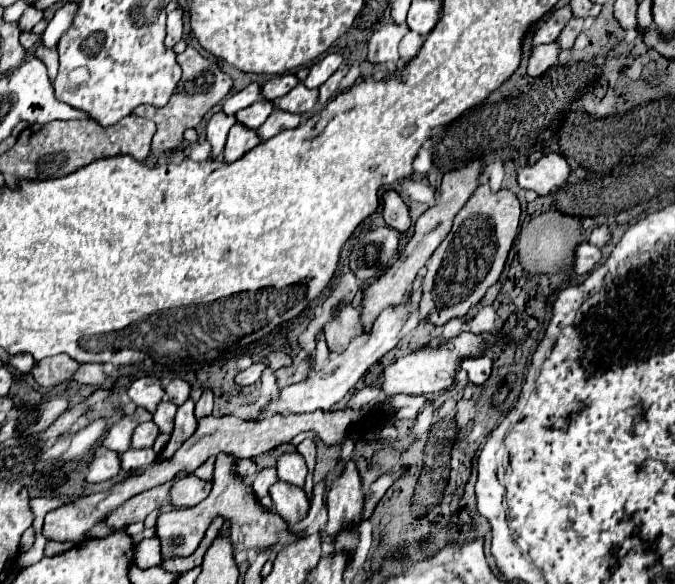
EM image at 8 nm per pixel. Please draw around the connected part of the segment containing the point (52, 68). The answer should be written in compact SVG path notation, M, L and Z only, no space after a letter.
M40 42L38 48L36 48L36 58L40 58L46 64L48 74L50 74L50 80L54 80L56 78L56 72L58 72L58 52L56 52L56 48L46 48Z

